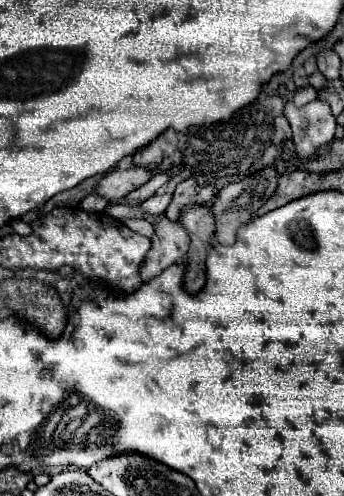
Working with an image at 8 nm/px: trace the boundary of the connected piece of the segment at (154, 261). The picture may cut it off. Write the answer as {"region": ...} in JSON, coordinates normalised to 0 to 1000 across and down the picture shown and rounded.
{"region":[[[471,435],[465,456],[456,452],[451,460],[453,472],[442,476],[442,500],[407,536],[413,573],[453,560],[488,536],[529,528],[547,508],[547,492],[552,492],[547,472],[529,464],[517,448],[500,452],[494,444]]]}

